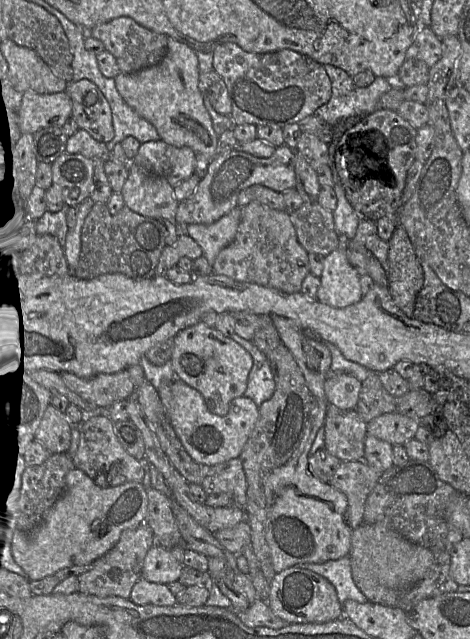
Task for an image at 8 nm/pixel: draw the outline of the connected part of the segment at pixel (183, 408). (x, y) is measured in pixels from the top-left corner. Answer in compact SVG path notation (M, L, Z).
M176 378L173 380L172 401L168 419L187 453L200 465L215 465L239 457L255 427L258 416L259 406L252 399L244 395L231 401L226 415L219 416L213 414L208 410L202 394L198 390L180 379Z

